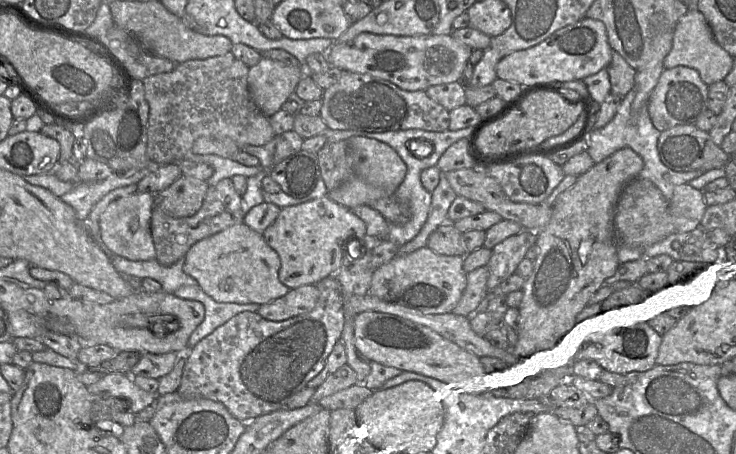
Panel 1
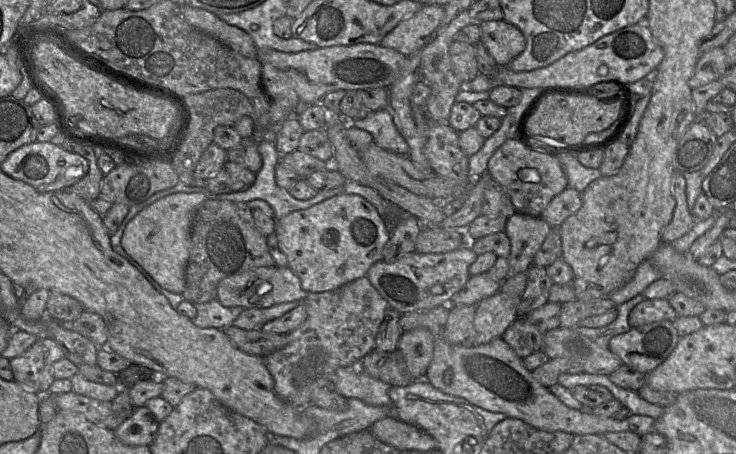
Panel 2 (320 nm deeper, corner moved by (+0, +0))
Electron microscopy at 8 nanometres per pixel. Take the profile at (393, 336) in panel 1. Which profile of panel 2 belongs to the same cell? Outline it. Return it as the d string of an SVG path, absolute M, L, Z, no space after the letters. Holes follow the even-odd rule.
M449 304L440 305L429 310L404 313L399 319L404 332L423 327L435 337L433 357L424 379L438 390L464 398L487 411L504 413L507 417L520 419L546 432L604 435L608 432L632 431L639 436L654 432L655 419L649 416L632 414L626 419L617 420L568 407L533 377L532 372L523 365L522 358L502 338L469 347L448 343L443 337L443 329L449 309Z

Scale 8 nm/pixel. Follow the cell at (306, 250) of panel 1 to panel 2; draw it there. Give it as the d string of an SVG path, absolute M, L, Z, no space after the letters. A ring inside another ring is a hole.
M342 193L277 220L275 233L278 249L286 255L288 267L299 277L302 289L314 293L332 291L366 276L374 263L382 261L390 237L390 225L365 198Z

